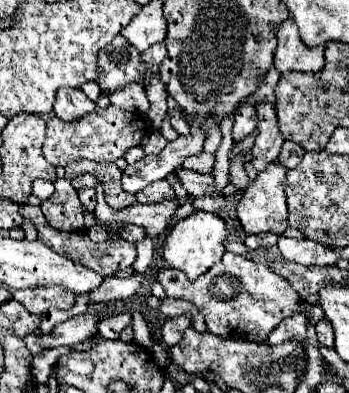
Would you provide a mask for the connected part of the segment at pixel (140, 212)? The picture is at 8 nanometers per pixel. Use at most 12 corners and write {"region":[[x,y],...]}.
{"region":[[96,186],[96,218],[144,228],[148,236],[162,234],[180,208],[176,200],[133,204],[121,211],[104,202]]}

